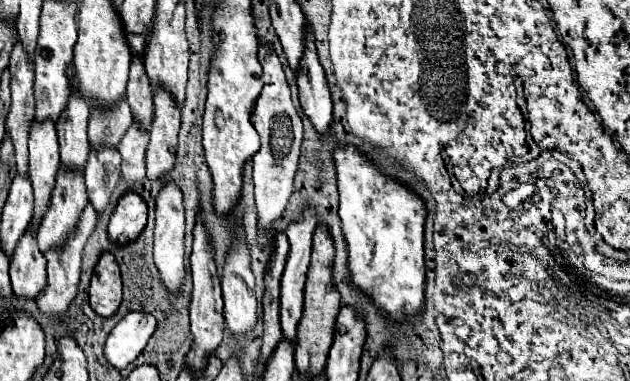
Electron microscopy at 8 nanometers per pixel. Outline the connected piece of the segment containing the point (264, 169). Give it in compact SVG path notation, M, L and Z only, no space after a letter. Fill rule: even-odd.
M259 45L257 55L259 55L259 63L263 67L263 75L261 75L263 89L251 111L251 123L261 137L261 147L251 159L253 159L255 201L257 201L257 213L259 213L259 243L265 245L265 243L269 243L273 221L283 215L287 199L293 191L293 177L295 177L297 161L299 161L303 125L301 125L301 117L297 115L297 111L293 107L289 83L285 79L279 57L275 55L275 51L269 45Z

